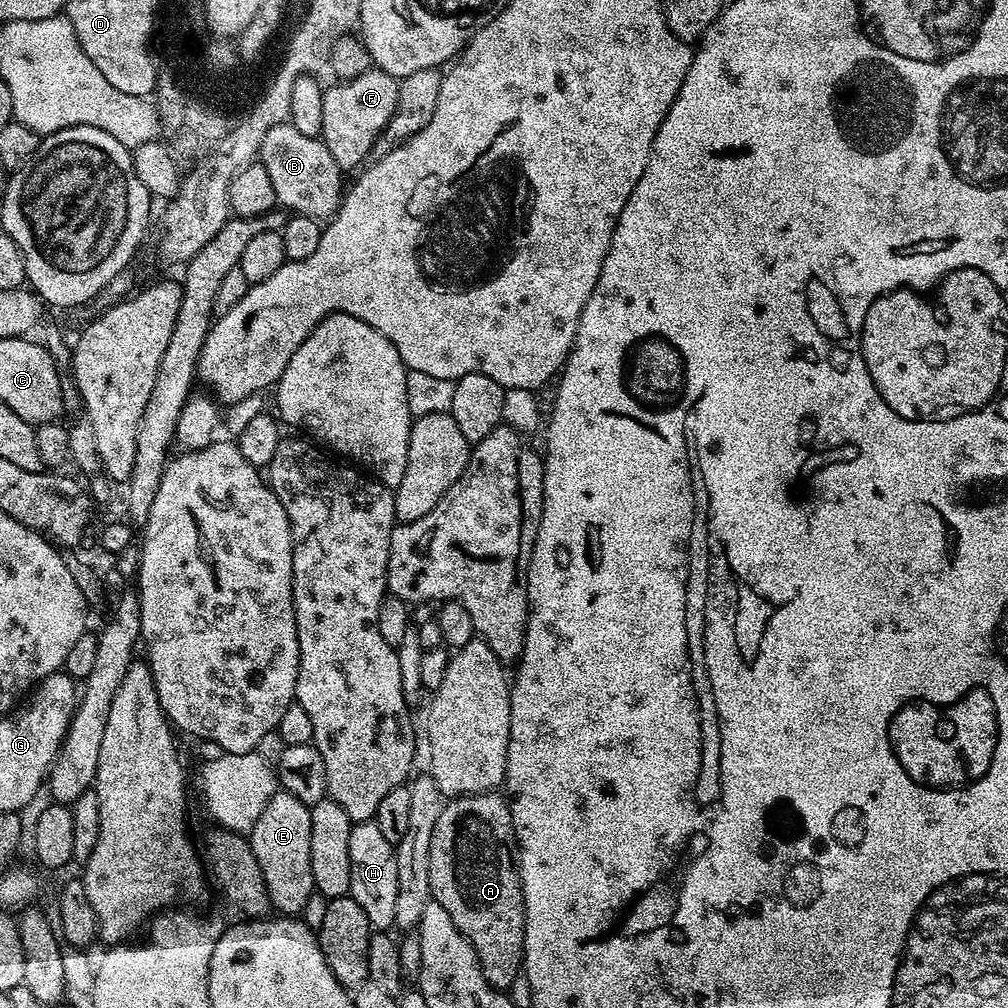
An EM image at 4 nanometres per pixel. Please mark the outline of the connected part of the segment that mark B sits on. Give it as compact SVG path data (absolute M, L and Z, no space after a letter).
M291 122L276 125L262 141L258 162L270 176L281 209L297 216L311 216L319 222L335 216L346 184L340 181L342 170L323 139L294 130Z

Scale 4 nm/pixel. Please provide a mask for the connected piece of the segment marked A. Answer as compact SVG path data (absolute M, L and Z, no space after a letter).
M496 790L449 799L434 823L434 834L430 837L432 900L450 914L450 922L458 926L480 959L480 969L486 982L497 990L508 990L514 978L522 972L524 963L524 891L514 859L515 843L508 800Z

